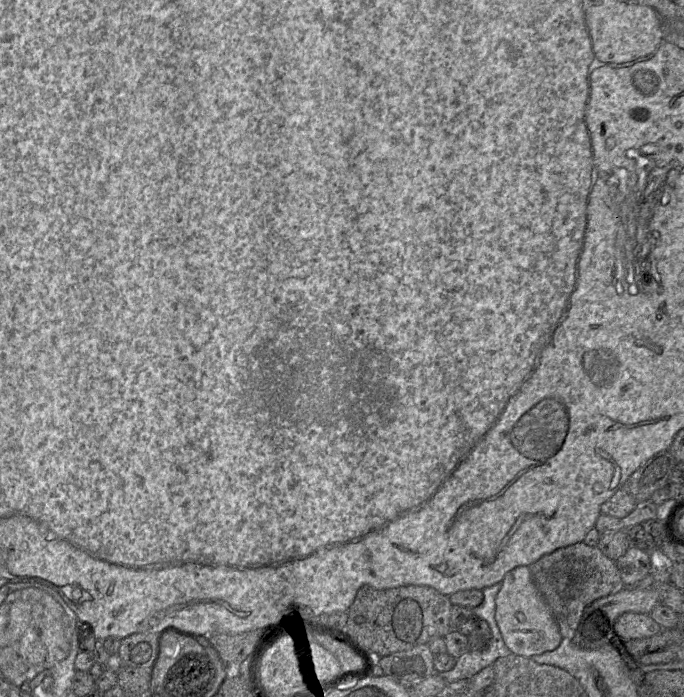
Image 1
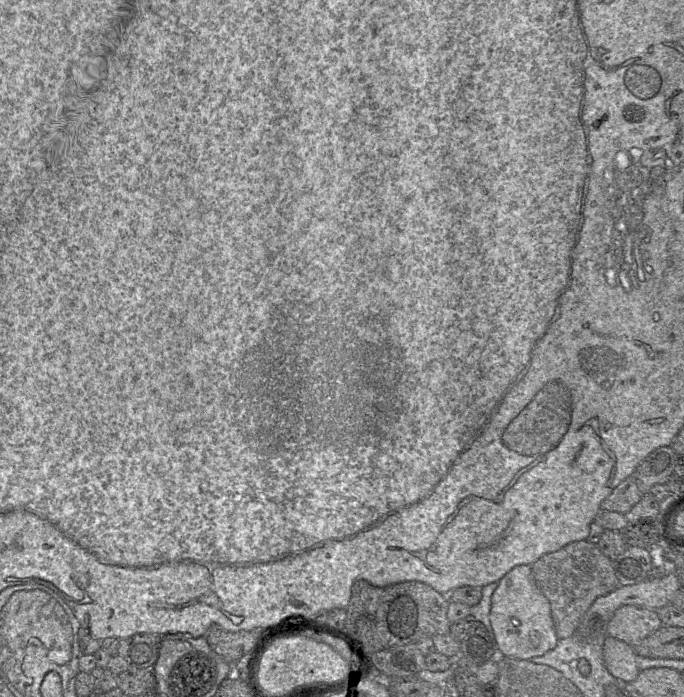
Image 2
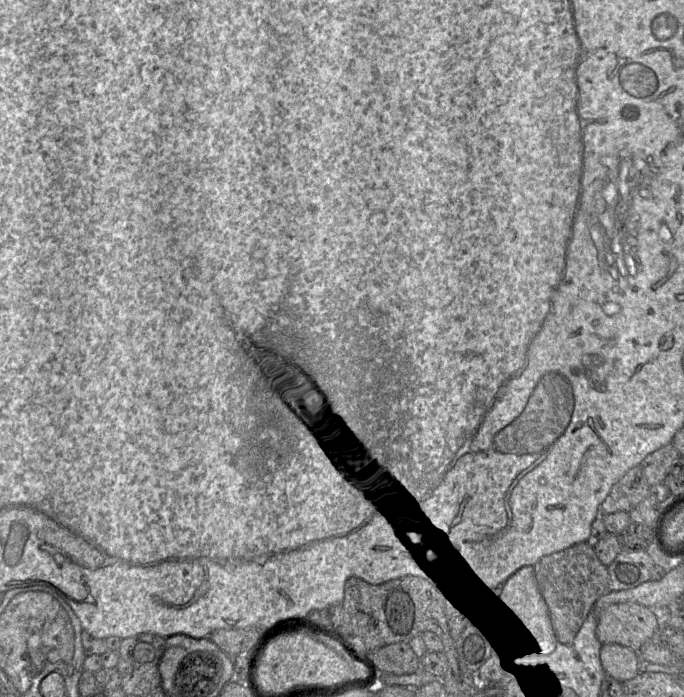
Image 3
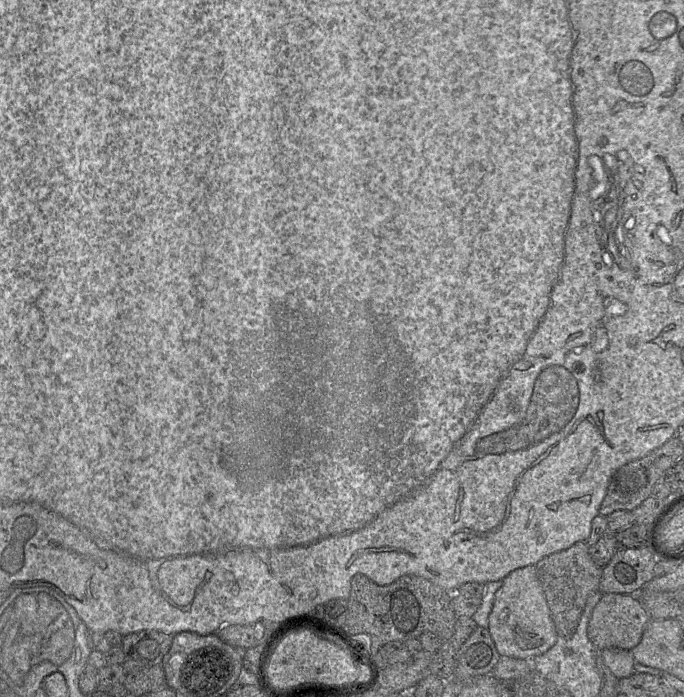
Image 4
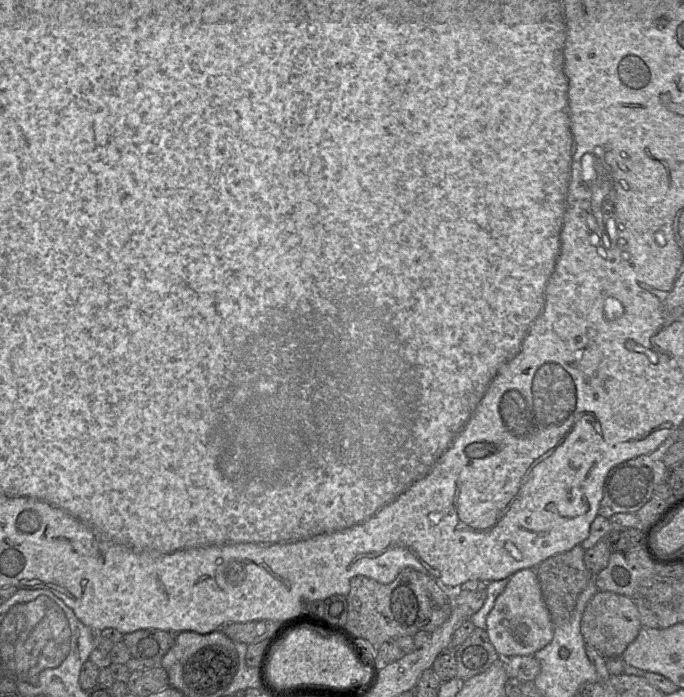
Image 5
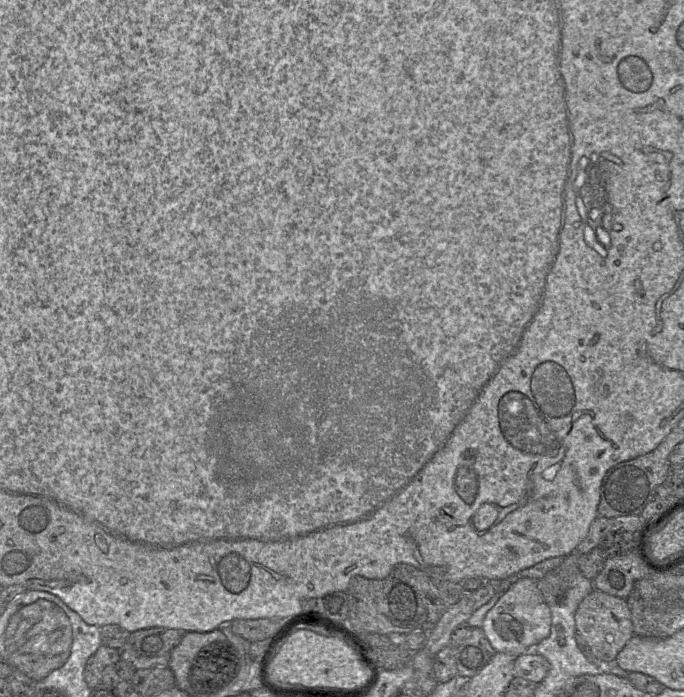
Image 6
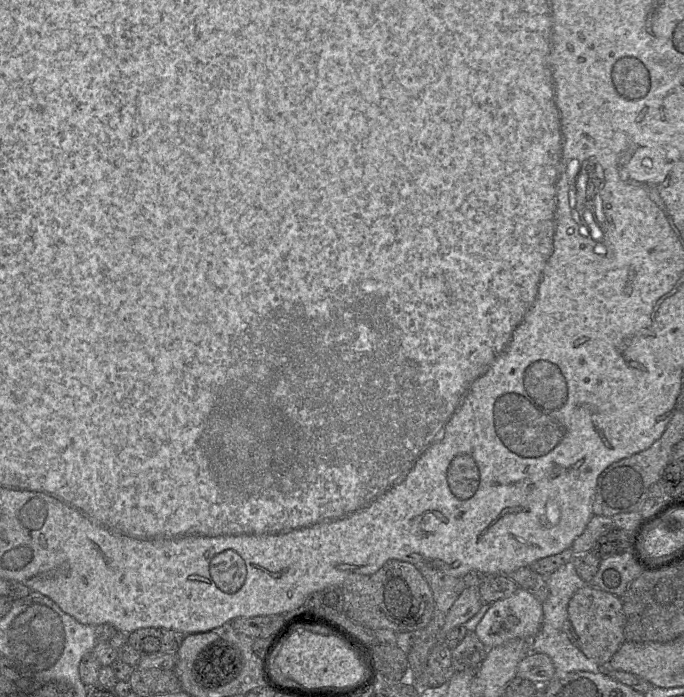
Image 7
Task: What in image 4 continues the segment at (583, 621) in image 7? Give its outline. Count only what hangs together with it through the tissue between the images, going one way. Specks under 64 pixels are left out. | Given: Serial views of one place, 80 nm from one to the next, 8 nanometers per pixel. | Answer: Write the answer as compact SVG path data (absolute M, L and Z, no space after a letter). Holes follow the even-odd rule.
M605 593L593 609L587 633L598 650L607 648L631 650L639 643L650 620L636 595Z

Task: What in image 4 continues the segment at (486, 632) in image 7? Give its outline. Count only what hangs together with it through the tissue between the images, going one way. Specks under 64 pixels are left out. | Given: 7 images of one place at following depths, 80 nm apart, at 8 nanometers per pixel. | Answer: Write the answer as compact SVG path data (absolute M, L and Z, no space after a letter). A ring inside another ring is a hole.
M535 566L510 572L496 591L488 630L501 657L530 660L548 651L558 634L551 618Z

